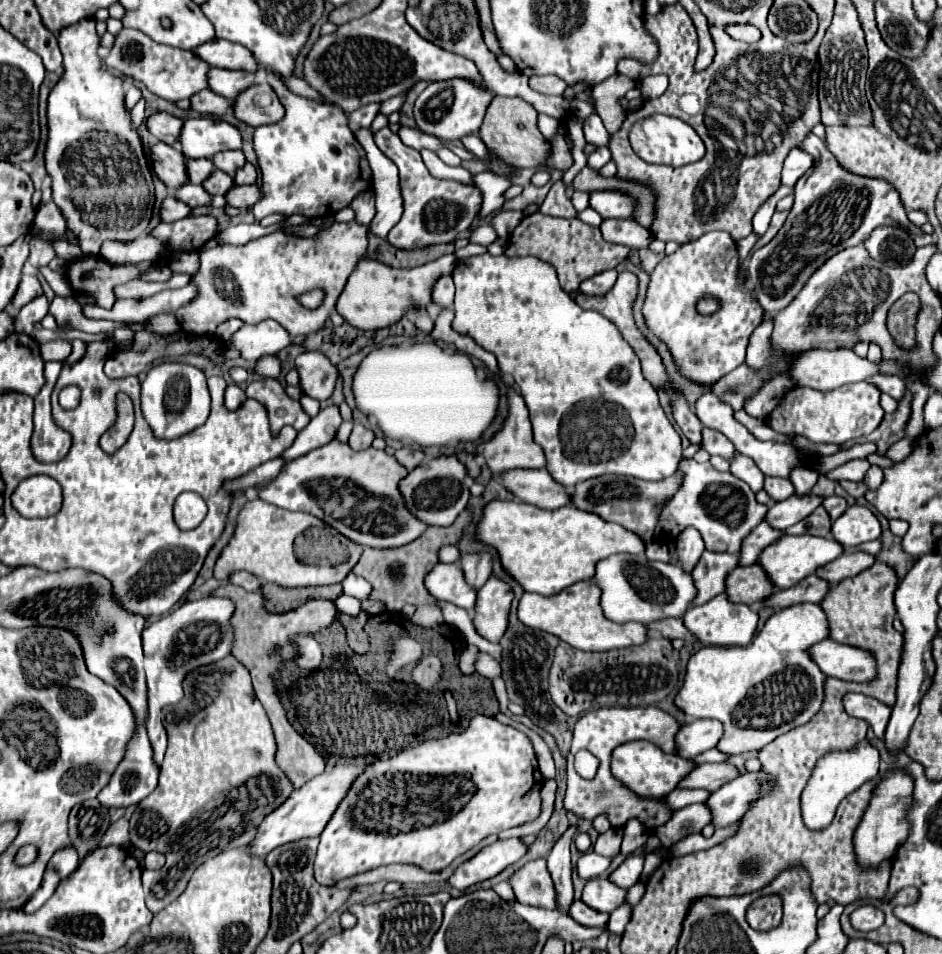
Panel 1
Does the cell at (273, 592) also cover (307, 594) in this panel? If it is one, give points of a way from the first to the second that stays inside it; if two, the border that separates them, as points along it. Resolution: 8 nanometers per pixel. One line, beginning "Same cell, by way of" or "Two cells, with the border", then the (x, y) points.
Same cell, by way of (290, 596)

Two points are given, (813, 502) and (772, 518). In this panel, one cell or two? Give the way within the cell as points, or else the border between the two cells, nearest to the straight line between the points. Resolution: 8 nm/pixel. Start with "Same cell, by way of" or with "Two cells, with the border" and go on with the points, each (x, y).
Same cell, by way of (771, 516)

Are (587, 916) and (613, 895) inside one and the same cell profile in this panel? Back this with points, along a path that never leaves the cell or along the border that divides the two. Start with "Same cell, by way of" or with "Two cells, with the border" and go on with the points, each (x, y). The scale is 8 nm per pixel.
Two cells, with the border (581, 900), (582, 902), (585, 902), (588, 906), (594, 908), (594, 910), (610, 913)

